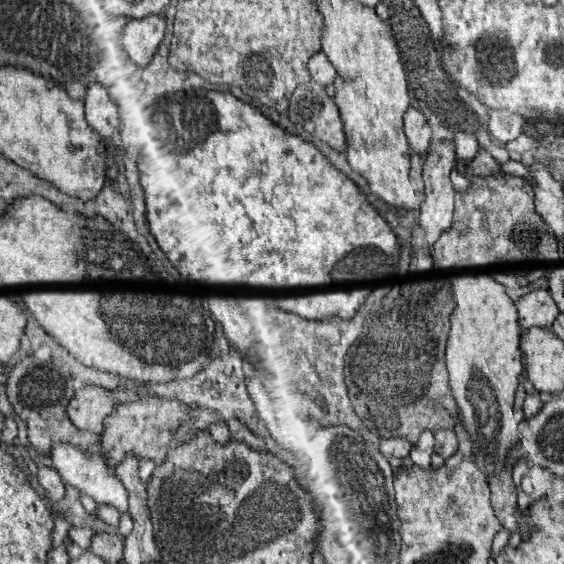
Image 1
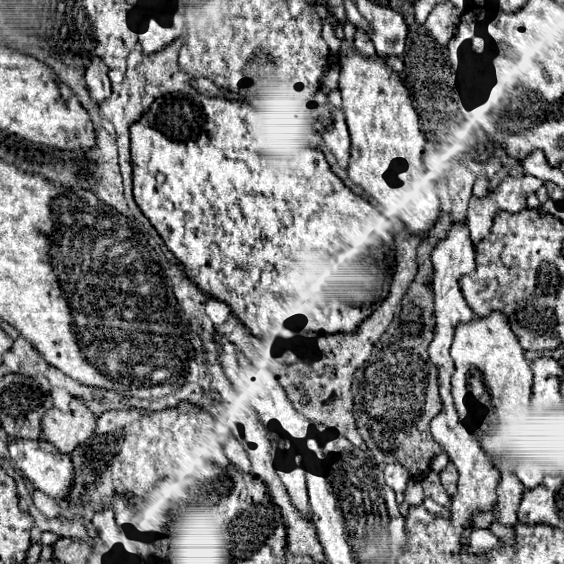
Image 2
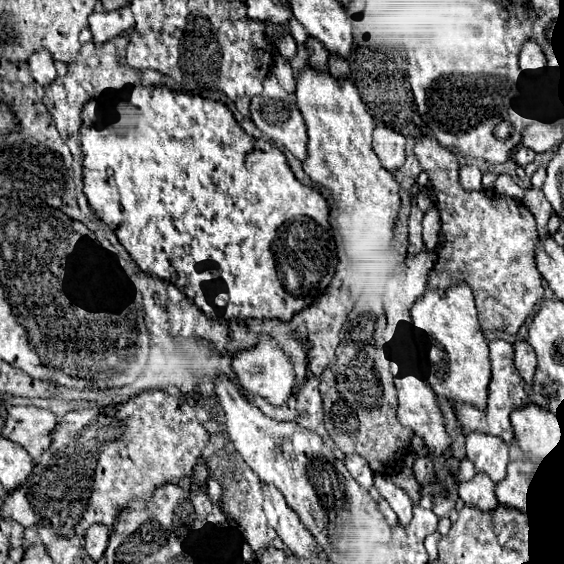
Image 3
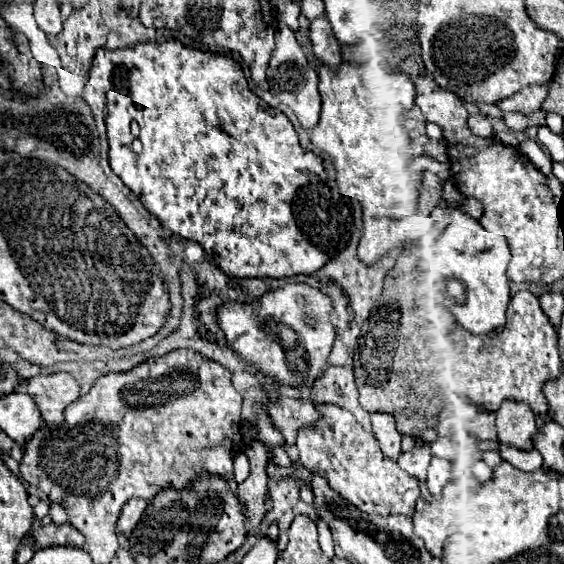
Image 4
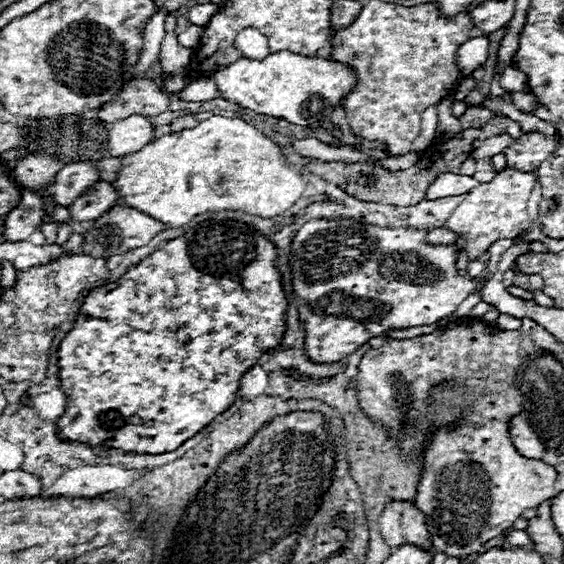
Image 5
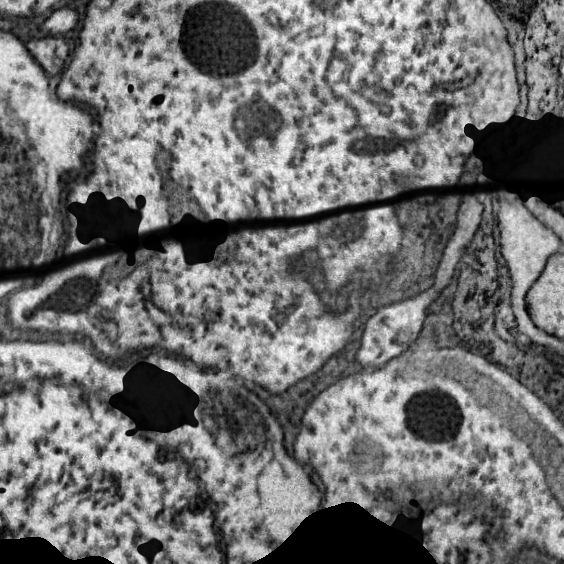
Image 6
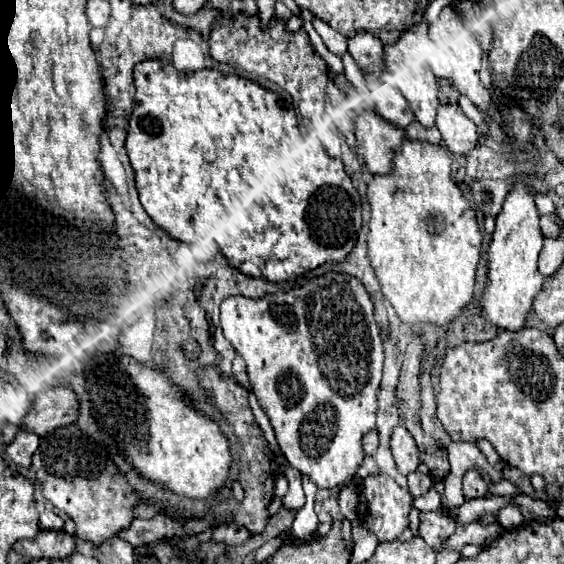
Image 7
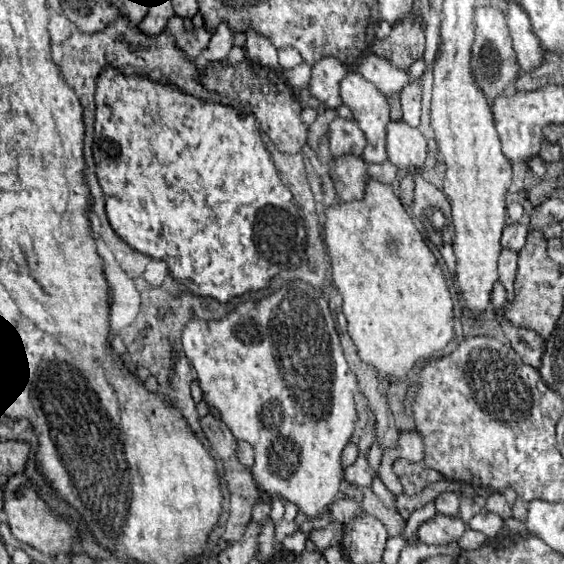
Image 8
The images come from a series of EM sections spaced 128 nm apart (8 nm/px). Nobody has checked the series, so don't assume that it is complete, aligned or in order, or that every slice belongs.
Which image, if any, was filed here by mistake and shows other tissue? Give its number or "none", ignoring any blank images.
6

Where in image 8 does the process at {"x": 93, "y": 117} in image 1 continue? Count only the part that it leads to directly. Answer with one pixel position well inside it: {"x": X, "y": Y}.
{"x": 60, "y": 27}

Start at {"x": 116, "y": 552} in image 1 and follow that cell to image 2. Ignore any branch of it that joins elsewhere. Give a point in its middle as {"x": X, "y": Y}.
{"x": 70, "y": 552}

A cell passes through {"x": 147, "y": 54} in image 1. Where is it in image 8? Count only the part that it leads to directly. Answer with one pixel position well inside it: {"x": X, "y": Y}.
{"x": 155, "y": 24}

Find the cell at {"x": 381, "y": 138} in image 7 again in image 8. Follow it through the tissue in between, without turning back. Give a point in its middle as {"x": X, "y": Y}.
{"x": 351, "y": 173}

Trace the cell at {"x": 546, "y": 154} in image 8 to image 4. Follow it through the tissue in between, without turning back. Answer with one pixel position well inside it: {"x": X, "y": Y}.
{"x": 475, "y": 35}

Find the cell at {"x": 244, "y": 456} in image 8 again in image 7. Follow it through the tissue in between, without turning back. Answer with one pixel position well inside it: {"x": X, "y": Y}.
{"x": 295, "y": 499}

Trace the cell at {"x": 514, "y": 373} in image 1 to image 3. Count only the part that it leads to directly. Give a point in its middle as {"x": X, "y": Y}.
{"x": 453, "y": 353}

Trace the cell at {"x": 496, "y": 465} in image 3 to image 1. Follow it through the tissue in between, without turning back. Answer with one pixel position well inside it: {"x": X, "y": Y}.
{"x": 532, "y": 405}

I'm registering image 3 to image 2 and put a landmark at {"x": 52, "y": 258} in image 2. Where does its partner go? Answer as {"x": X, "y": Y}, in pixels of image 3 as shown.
{"x": 14, "y": 266}

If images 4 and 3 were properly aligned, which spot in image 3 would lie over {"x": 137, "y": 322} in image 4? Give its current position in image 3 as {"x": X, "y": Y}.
{"x": 107, "y": 356}

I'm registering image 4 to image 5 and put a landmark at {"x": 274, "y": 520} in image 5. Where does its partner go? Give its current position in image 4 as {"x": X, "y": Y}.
{"x": 41, "y": 269}

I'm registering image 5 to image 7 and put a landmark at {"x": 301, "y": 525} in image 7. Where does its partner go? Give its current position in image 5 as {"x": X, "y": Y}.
{"x": 523, "y": 288}

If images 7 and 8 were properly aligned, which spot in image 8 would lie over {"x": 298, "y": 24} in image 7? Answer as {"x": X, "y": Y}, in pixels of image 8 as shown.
{"x": 256, "y": 40}

